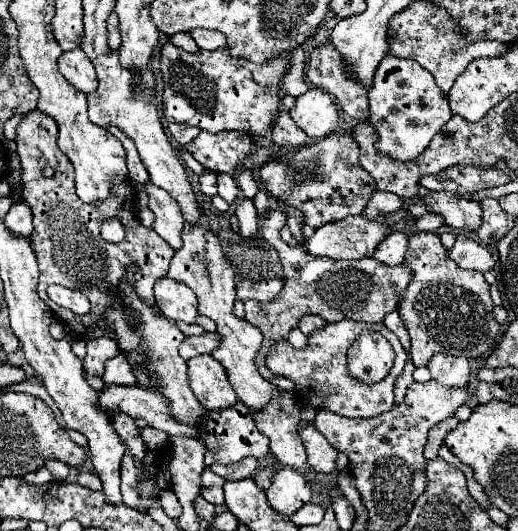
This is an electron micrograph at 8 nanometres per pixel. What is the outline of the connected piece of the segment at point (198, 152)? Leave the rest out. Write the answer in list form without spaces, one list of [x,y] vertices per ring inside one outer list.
[[[223,130],[219,134],[201,132],[185,150],[205,168],[215,174],[235,174],[251,150],[251,136],[245,132]]]

